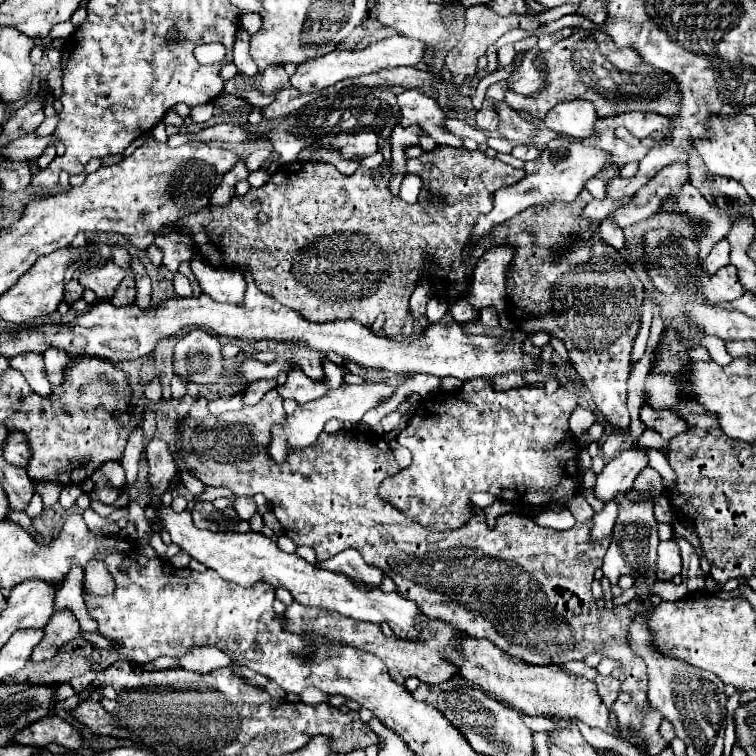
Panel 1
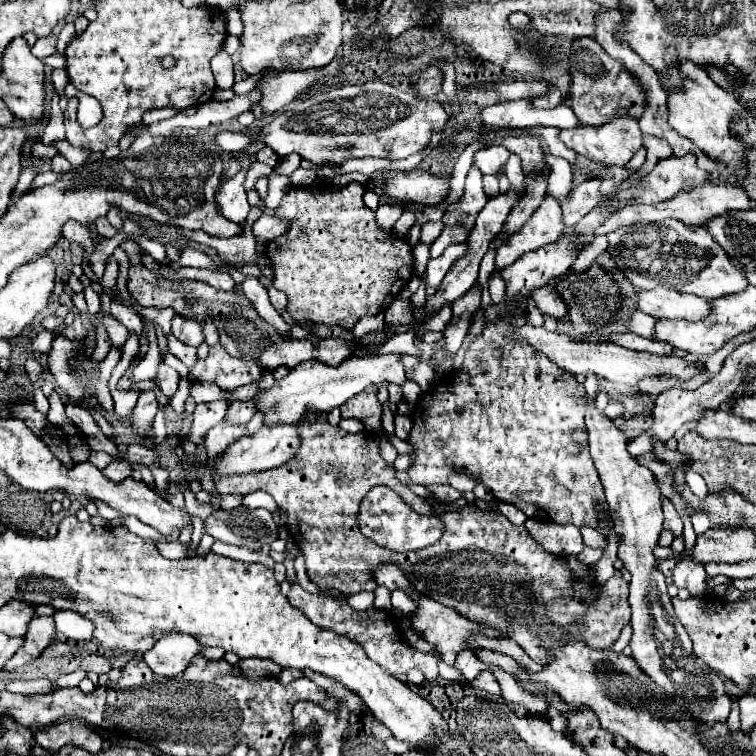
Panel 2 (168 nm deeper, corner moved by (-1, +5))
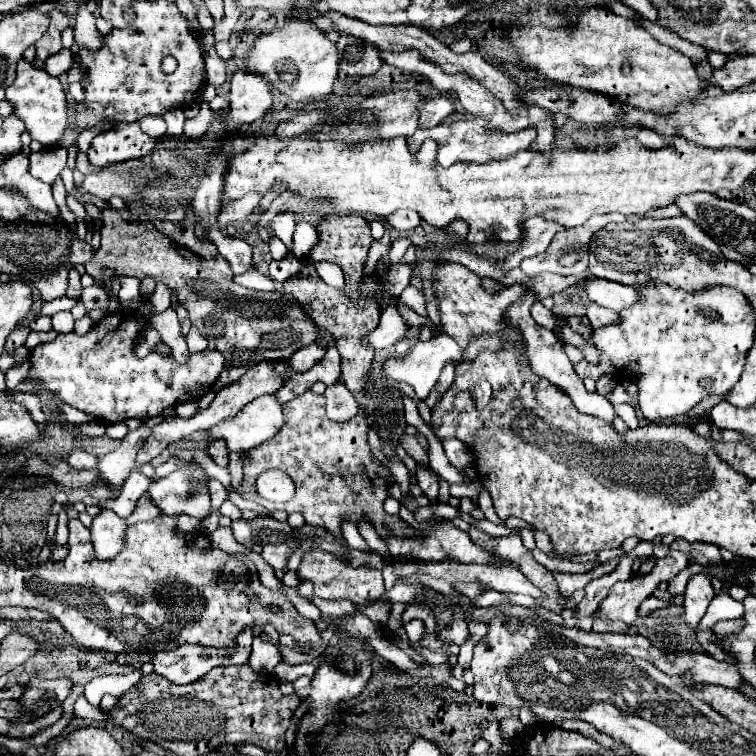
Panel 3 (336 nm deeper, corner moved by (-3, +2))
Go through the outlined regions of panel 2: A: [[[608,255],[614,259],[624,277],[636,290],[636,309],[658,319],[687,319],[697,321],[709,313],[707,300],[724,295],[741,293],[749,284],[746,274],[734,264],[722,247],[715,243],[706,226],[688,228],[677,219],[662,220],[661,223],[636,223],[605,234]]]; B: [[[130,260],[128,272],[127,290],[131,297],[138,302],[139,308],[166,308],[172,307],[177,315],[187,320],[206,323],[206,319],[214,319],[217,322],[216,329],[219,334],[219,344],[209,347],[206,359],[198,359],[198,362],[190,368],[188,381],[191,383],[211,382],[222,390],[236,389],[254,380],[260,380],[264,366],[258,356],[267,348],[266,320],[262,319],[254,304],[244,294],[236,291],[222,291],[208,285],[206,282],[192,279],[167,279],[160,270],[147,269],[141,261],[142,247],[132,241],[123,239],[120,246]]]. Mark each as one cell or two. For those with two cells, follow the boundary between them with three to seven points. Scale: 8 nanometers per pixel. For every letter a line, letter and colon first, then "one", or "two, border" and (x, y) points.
A: two, border (637, 290), (649, 289), (657, 284), (661, 284), (667, 288), (695, 294), (707, 299)
B: two, border (219, 343), (231, 355), (238, 358), (257, 358)

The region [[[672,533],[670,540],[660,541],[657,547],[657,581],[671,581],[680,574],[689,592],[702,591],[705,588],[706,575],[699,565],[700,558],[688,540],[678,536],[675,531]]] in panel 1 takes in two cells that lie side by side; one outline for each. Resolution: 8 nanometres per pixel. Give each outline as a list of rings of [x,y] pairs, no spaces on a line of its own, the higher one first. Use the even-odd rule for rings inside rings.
[[[675,531],[672,532],[672,538],[680,550],[682,571],[680,576],[683,584],[687,587],[689,592],[702,591],[705,588],[706,575],[701,569],[700,558],[696,555],[693,546],[688,540],[684,540],[682,536],[678,536]]]
[[[674,540],[659,542],[656,558],[657,581],[671,581],[682,571],[680,550]]]

